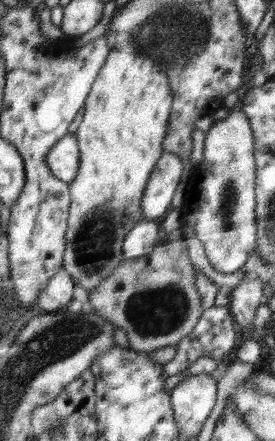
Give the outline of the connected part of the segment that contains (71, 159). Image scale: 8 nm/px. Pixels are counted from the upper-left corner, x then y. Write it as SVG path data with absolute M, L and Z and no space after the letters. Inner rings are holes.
M75 133L64 135L50 148L46 155L46 164L62 182L70 184L74 180L80 164L80 150Z

